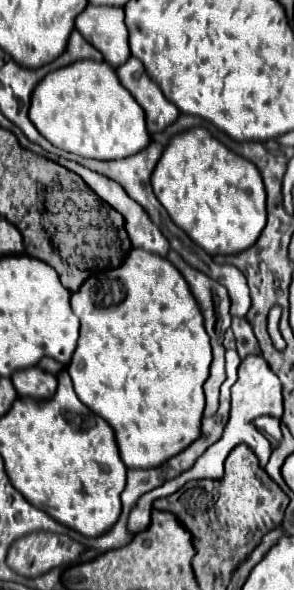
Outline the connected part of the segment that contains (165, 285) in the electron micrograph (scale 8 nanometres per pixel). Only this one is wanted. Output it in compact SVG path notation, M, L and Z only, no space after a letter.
M133 248L131 256L123 262L123 268L115 268L111 272L99 272L99 276L91 276L91 280L85 280L83 288L79 292L71 294L71 308L81 320L81 336L77 342L77 350L73 354L73 360L69 364L69 376L75 386L75 394L79 400L93 410L97 416L105 418L109 426L115 430L117 446L119 446L119 456L127 468L157 468L165 464L169 458L177 456L183 452L189 444L193 444L201 436L201 416L205 408L205 396L203 396L203 384L209 376L209 364L211 364L211 344L209 336L203 326L203 316L199 312L199 306L185 282L185 278L179 274L179 270L165 258Z

